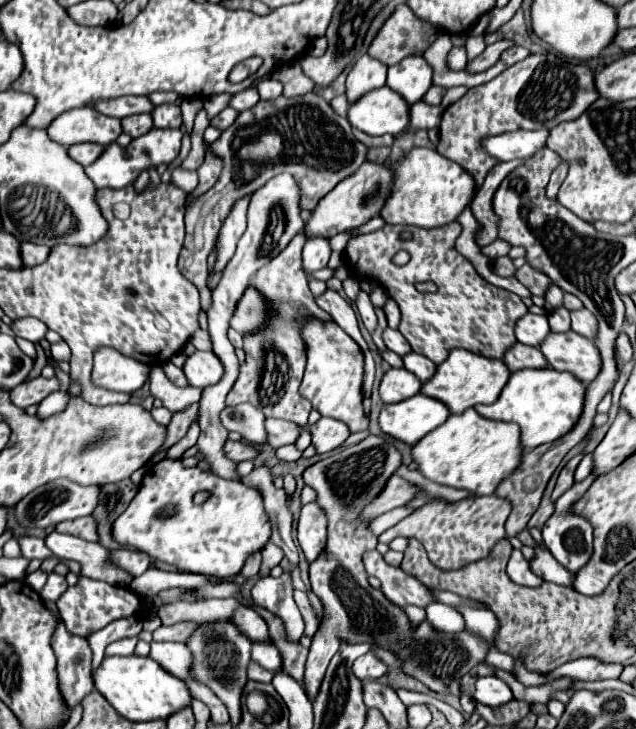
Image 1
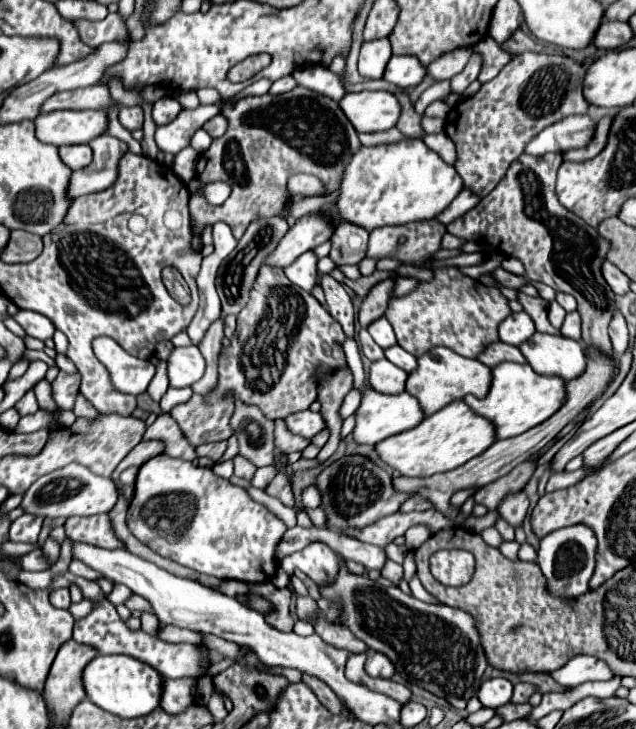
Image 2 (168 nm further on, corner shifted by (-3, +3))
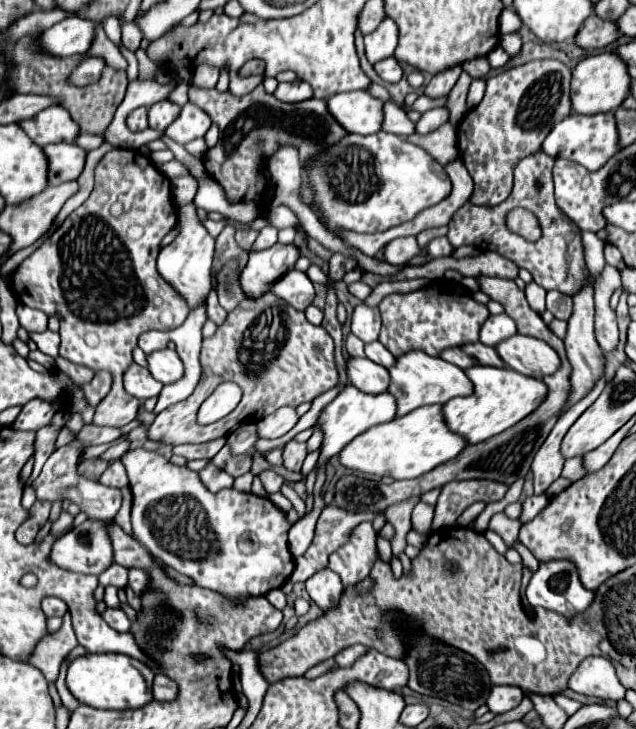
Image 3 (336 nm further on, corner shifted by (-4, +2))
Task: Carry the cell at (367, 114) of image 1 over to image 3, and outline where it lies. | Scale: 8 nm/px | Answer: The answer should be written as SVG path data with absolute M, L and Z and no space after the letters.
M341 92L327 100L329 114L355 134L375 134L381 130L383 102L369 92Z

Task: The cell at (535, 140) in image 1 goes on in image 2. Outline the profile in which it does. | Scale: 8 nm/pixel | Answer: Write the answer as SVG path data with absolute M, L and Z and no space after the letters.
M588 115L566 117L550 127L546 127L544 131L540 131L536 137L532 137L526 143L524 153L534 155L534 157L544 155L548 151L564 153L568 149L586 145L586 141L590 141L592 133L594 133L594 121Z

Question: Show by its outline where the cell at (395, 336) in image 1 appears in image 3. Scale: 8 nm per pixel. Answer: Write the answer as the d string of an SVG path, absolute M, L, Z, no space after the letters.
M367 304L355 306L351 316L351 332L357 338L361 338L363 342L375 342L379 334L379 326L381 326L381 318L377 308L371 308Z

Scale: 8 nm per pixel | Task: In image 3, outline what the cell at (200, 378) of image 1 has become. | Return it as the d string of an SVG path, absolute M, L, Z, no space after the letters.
M165 348L147 354L147 370L161 384L171 384L181 378L183 364L179 364L179 356L175 354L175 350Z

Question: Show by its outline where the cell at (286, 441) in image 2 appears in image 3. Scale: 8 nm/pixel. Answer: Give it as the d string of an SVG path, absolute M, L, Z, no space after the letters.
M287 442L283 450L283 466L291 472L301 472L301 464L307 456L307 446L299 442Z

